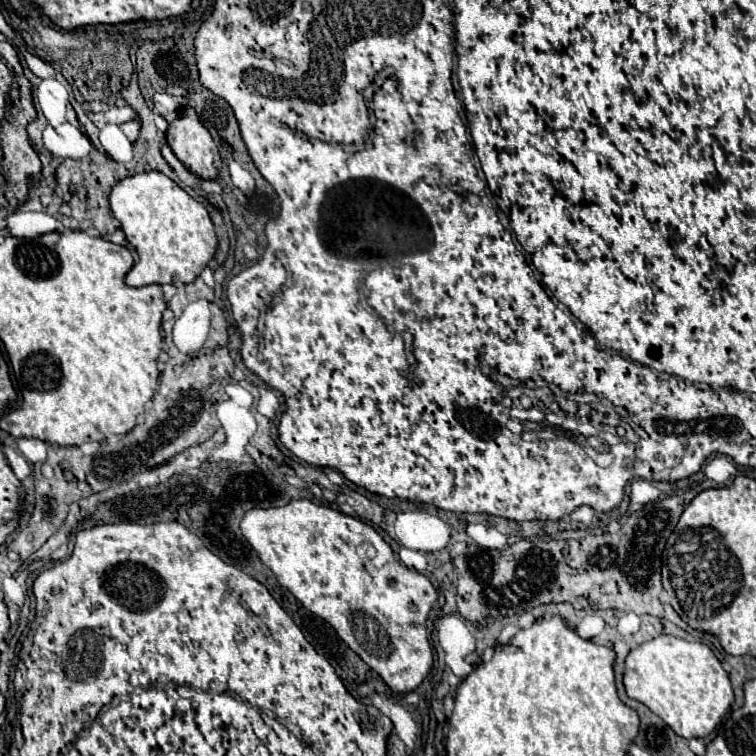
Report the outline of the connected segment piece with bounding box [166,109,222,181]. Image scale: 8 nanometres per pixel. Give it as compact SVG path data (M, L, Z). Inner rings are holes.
M188 109L182 119L170 123L166 141L174 155L204 181L218 179L222 159L208 129L196 119L194 109Z

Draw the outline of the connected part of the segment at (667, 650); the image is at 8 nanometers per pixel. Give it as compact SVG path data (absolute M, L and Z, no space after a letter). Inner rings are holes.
M660 635L648 643L642 643L634 651L630 651L630 655L626 657L624 687L626 687L628 697L644 703L666 725L670 725L676 735L686 737L686 739L710 735L734 703L734 693L732 693L728 673L722 669L712 649L704 643L690 643L680 637L672 637L672 635Z

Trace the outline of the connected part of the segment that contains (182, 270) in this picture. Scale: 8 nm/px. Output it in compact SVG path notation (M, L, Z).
M160 171L138 173L118 181L110 193L110 209L138 253L138 263L126 275L130 287L192 283L216 253L218 239L206 207Z

